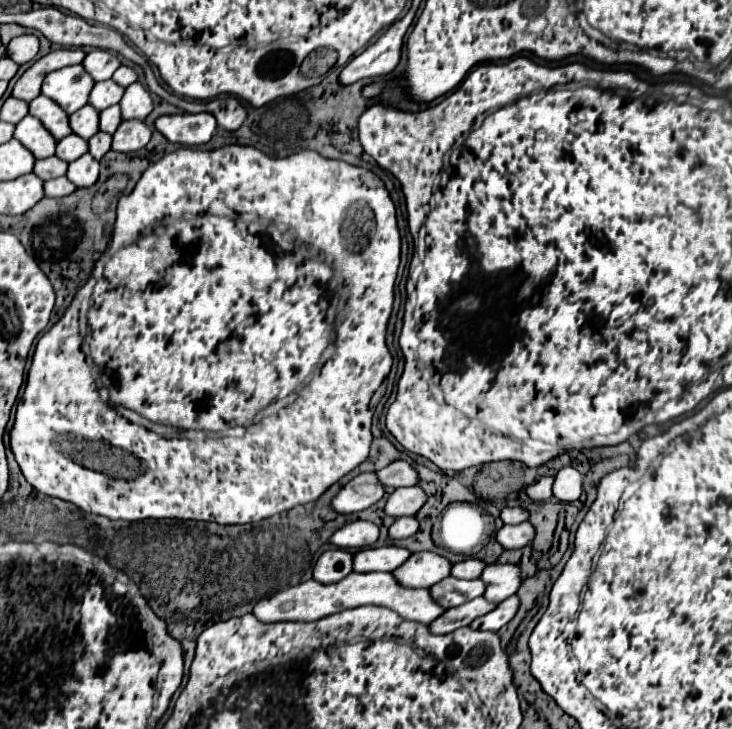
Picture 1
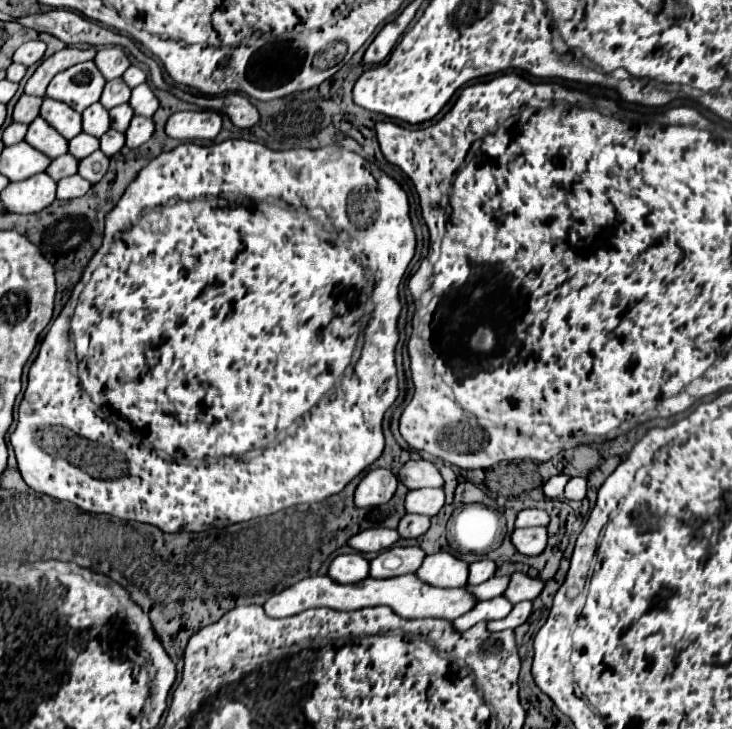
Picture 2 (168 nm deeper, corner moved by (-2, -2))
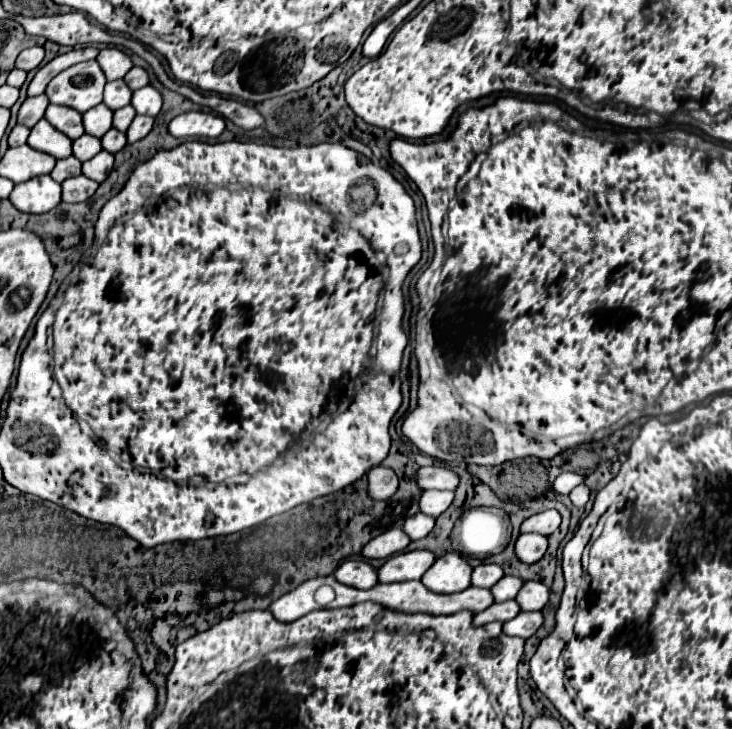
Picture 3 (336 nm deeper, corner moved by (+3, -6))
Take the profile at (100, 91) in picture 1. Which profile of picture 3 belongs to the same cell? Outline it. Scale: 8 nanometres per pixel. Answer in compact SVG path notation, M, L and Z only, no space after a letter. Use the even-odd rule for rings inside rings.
M124 80L108 82L104 88L104 104L110 110L118 110L120 106L130 104L130 98L132 98L132 90L124 84Z

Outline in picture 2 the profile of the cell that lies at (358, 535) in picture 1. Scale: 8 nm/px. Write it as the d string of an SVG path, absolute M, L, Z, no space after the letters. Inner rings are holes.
M369 528L365 532L355 534L349 540L349 546L357 552L381 552L387 550L391 546L395 546L395 542L399 540L399 532L397 530L389 530L389 528Z

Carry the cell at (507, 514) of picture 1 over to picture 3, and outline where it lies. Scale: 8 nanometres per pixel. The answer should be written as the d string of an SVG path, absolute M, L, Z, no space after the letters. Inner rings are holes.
M544 510L524 520L520 526L520 532L538 532L542 536L550 536L554 530L558 530L558 526L560 526L558 510Z

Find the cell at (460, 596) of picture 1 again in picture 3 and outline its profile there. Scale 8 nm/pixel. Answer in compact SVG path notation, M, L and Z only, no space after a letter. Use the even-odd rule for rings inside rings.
M504 576L504 578L500 578L490 588L490 592L494 596L494 602L504 602L504 600L512 600L518 594L520 586L522 586L520 578L516 578L516 576Z

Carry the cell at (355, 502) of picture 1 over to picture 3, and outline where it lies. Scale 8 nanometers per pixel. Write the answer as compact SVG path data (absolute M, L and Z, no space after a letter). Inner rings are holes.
M376 466L368 472L368 496L372 500L388 500L398 488L398 476L390 468Z

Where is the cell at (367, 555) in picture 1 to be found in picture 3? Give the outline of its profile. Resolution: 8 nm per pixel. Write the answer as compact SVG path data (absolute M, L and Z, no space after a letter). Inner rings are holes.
M428 550L394 554L378 568L378 582L420 580L422 574L432 566L434 560L436 560L436 556Z

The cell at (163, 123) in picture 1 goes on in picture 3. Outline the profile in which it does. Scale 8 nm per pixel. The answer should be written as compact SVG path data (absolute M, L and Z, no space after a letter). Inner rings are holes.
M184 112L168 124L168 130L174 138L218 138L224 130L224 120L218 114Z

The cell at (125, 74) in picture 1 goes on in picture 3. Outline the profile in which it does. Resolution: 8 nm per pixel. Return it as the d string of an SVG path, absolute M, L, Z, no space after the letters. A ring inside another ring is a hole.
M134 66L134 68L124 76L124 82L128 84L130 90L138 90L138 88L142 88L142 86L148 84L148 74L146 74L146 70Z

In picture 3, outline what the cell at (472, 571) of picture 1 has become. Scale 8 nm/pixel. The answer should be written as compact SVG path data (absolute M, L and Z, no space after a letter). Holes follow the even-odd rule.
M480 564L472 570L472 586L478 588L490 588L492 584L496 584L500 578L504 576L502 568L498 564Z

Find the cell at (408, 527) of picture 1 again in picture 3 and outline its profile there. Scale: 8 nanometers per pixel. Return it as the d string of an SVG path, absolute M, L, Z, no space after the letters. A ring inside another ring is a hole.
M418 512L404 522L404 532L410 536L410 540L420 540L426 534L430 534L430 530L434 528L434 522L436 522L434 518Z

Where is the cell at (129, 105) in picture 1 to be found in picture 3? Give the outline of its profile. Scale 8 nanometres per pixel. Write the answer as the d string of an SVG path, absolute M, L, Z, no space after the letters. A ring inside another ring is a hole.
M144 86L140 90L136 90L132 94L132 106L136 108L138 114L144 114L144 116L156 116L162 108L162 96L156 88L152 86Z

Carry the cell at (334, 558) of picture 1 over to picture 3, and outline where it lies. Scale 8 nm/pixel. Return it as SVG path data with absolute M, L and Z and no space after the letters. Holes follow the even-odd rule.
M348 560L348 562L340 564L340 568L336 568L336 572L334 572L334 578L346 586L360 588L360 590L368 590L378 584L376 568L372 568L366 562L360 562L360 560Z

